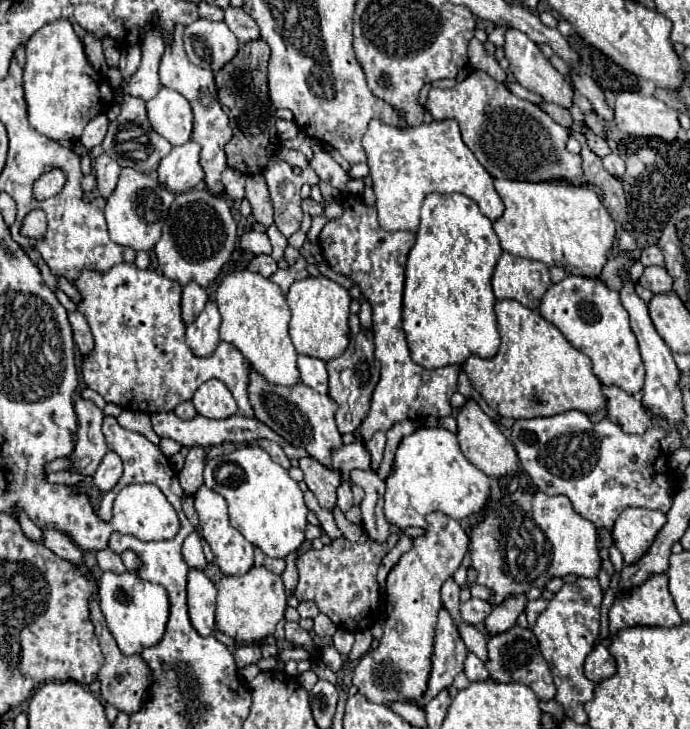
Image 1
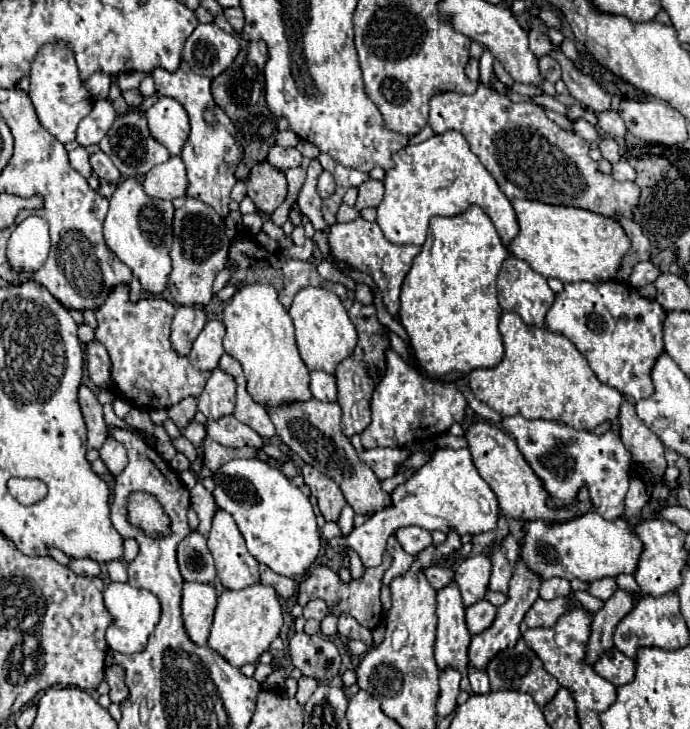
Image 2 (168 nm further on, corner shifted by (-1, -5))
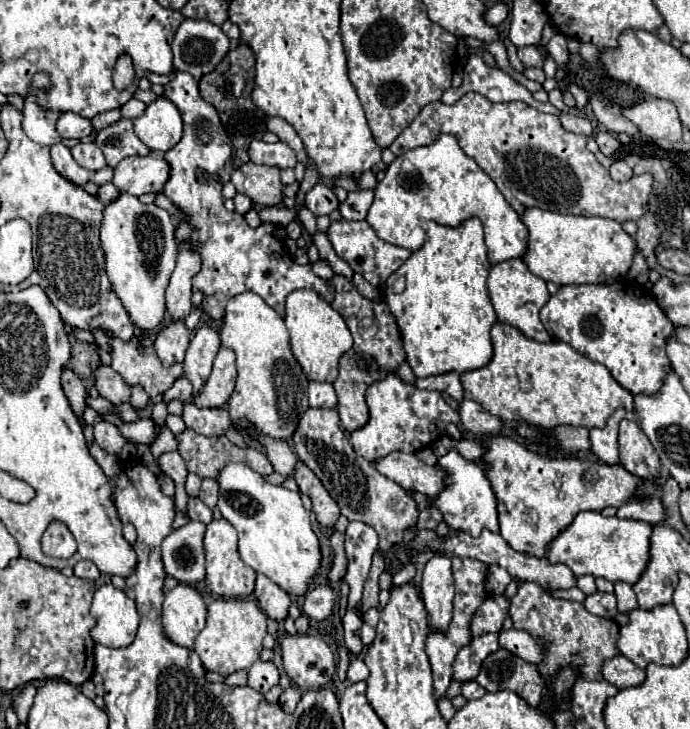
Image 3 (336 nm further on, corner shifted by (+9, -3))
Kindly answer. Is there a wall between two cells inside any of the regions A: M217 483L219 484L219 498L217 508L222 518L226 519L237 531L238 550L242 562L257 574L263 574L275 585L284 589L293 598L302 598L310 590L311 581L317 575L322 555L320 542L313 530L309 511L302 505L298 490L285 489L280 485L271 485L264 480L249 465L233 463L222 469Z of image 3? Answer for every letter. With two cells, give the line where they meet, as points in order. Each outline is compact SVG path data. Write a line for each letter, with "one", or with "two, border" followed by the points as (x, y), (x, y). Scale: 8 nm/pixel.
A: one

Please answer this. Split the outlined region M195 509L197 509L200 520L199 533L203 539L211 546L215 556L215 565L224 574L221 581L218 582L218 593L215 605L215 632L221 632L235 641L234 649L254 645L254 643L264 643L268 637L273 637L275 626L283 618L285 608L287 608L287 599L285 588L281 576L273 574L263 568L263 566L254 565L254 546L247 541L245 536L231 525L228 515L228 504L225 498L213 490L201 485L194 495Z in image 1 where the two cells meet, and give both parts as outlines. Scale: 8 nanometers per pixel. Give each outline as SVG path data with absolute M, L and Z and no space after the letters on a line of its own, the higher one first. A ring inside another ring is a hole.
M201 485L194 495L195 509L200 520L199 533L211 546L215 556L215 565L224 576L243 576L254 566L254 546L245 536L231 525L228 515L228 504L225 498L213 490Z
M254 565L243 576L223 576L217 587L214 631L233 639L234 649L262 644L268 637L273 637L275 626L287 608L288 598L281 576Z

